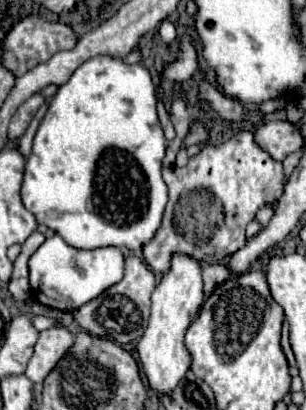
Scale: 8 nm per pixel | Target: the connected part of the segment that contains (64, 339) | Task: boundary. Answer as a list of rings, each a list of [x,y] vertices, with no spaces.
[[[52,326],[40,332],[40,338],[34,346],[34,354],[26,366],[24,376],[28,376],[32,382],[42,382],[56,366],[56,362],[70,350],[72,342],[74,336],[64,326]]]

